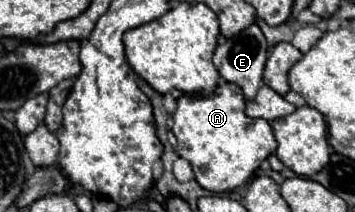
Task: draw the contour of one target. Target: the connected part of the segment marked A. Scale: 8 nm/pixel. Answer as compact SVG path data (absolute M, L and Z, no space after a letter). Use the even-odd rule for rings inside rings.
M220 84L209 97L183 94L177 99L171 131L177 137L177 153L193 167L195 181L213 193L231 191L251 179L259 165L277 149L273 129L265 119L245 115L245 97L237 85Z

